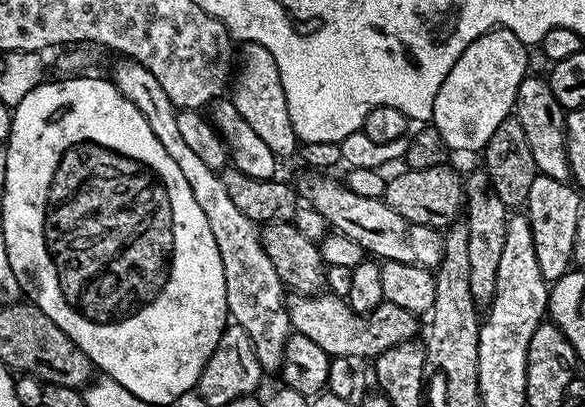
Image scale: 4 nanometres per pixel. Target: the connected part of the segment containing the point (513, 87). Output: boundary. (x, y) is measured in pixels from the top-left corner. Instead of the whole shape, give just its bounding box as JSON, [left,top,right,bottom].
[430,28,528,153]

